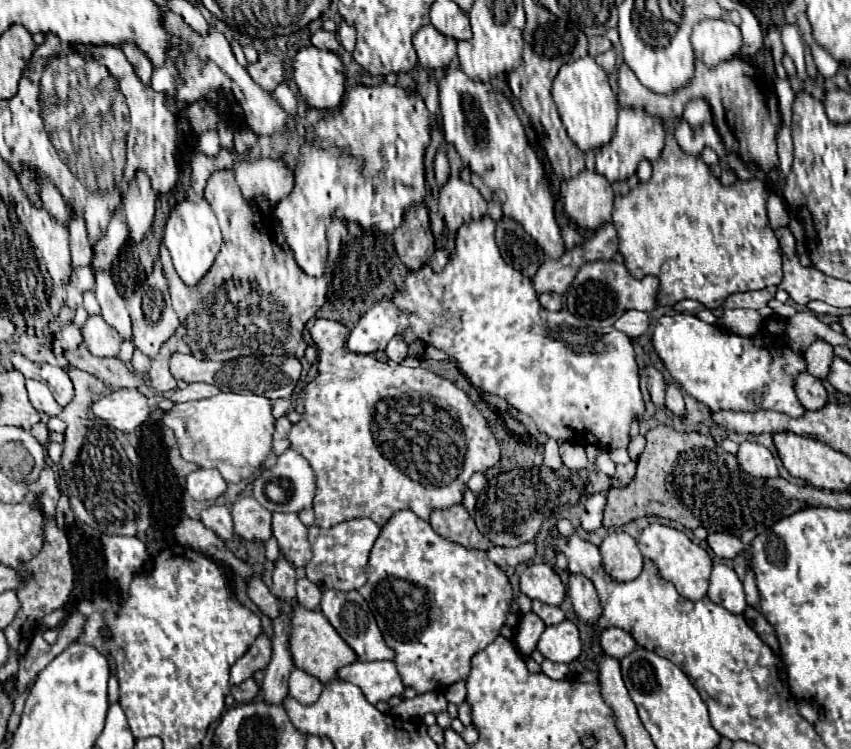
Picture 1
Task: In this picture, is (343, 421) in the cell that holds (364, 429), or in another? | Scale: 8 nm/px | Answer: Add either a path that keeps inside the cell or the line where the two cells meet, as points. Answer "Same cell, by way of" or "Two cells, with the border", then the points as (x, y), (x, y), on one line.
Same cell, by way of (363, 425)

